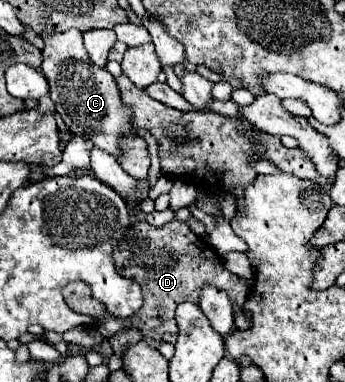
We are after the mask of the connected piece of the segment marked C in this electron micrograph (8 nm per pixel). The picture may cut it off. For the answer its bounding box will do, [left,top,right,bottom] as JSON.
[41,29,133,157]

